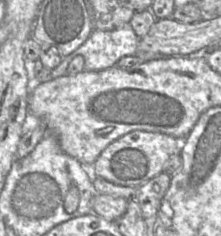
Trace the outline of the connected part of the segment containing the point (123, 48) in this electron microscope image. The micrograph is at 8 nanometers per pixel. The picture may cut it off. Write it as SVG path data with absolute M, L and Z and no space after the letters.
M130 24L111 31L94 29L79 48L51 70L51 79L66 75L70 62L78 55L84 57L83 71L100 71L116 66L122 57L135 55L139 39Z

